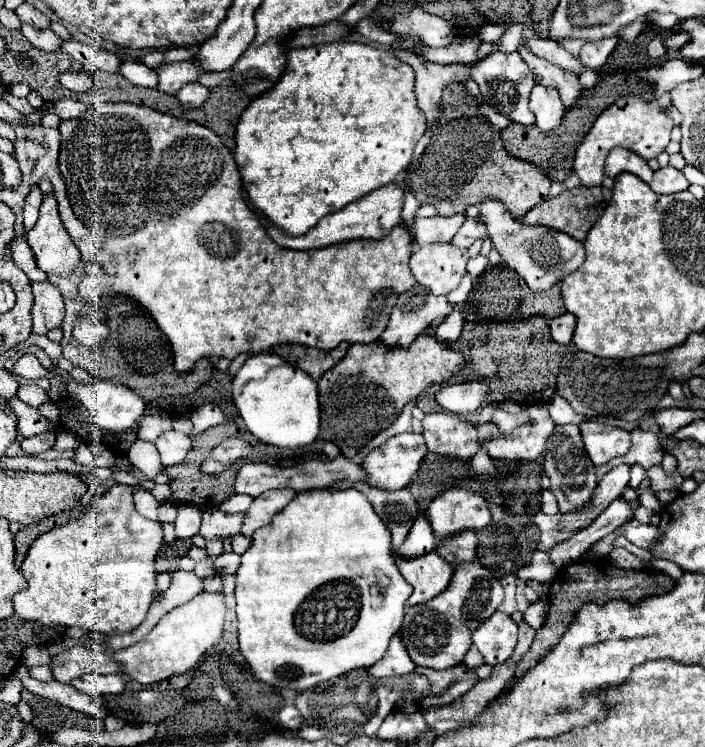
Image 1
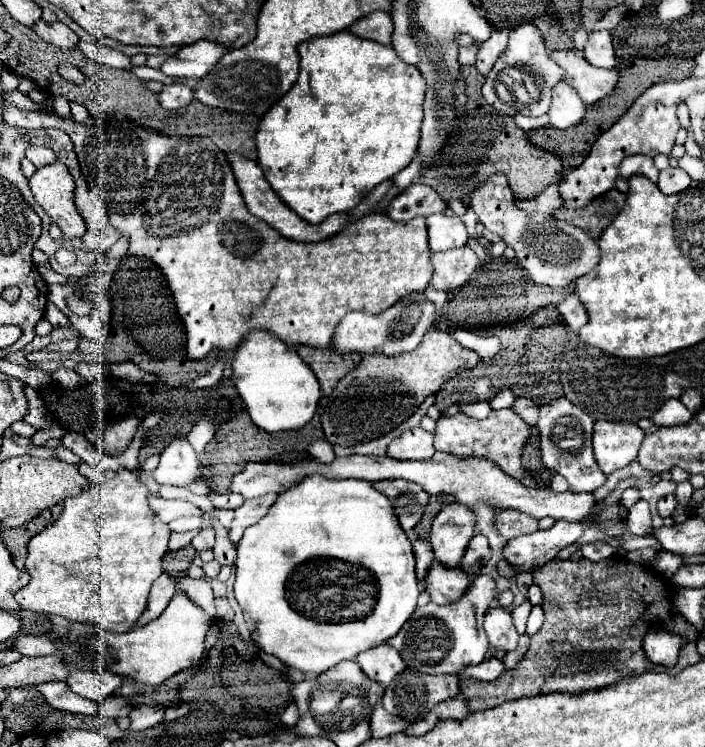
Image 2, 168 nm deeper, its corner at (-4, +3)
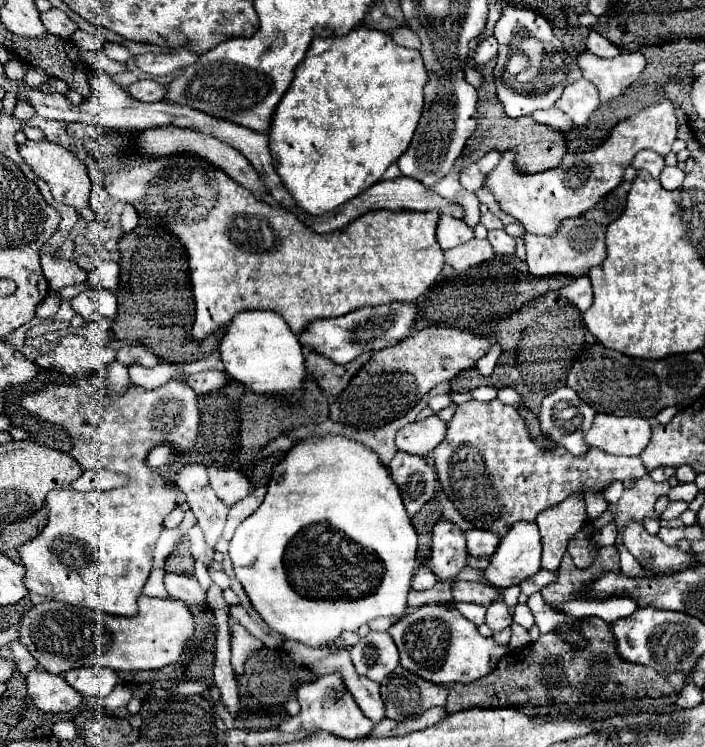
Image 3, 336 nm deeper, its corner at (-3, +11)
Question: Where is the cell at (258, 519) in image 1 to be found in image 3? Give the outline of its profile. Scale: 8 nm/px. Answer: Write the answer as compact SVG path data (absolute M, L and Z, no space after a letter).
M259 487L259 489L255 489L255 493L251 493L251 497L245 497L243 501L231 505L231 511L227 515L227 525L223 531L223 537L227 541L233 537L235 529L261 505L261 501L265 499L265 493L267 493L267 487Z

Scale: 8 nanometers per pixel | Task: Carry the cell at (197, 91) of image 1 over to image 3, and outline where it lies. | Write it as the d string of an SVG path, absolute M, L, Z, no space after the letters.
M153 79L137 81L127 89L127 93L133 95L135 99L139 99L139 101L161 101L165 97L165 93L167 93L167 85L157 83Z

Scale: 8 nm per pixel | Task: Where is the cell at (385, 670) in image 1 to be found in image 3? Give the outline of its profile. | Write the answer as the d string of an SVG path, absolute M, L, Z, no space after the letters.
M369 631L353 649L351 659L359 675L381 683L399 665L397 645L389 633Z

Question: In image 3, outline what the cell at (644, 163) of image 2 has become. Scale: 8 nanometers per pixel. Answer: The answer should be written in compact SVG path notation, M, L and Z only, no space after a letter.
M639 151L639 153L635 155L635 159L633 159L631 165L633 165L635 169L645 169L645 171L649 171L655 179L659 179L661 169L665 167L663 157L661 157L659 153L655 153L655 151Z

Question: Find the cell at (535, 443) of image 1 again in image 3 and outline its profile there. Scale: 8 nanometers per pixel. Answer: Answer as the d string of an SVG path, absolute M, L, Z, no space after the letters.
M499 399L459 405L447 423L445 439L433 449L433 463L443 491L463 517L501 537L513 523L533 521L539 511L561 503L583 487L601 491L615 479L639 479L647 473L639 457L617 457L589 449L583 459L577 459L565 449L545 451L531 441L519 411Z

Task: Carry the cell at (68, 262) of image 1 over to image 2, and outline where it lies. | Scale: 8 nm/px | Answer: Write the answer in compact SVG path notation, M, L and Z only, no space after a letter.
M60 161L38 167L28 179L36 201L46 209L52 221L62 229L66 237L82 237L86 231L84 217L80 217L74 203L76 183L68 173L68 167Z

